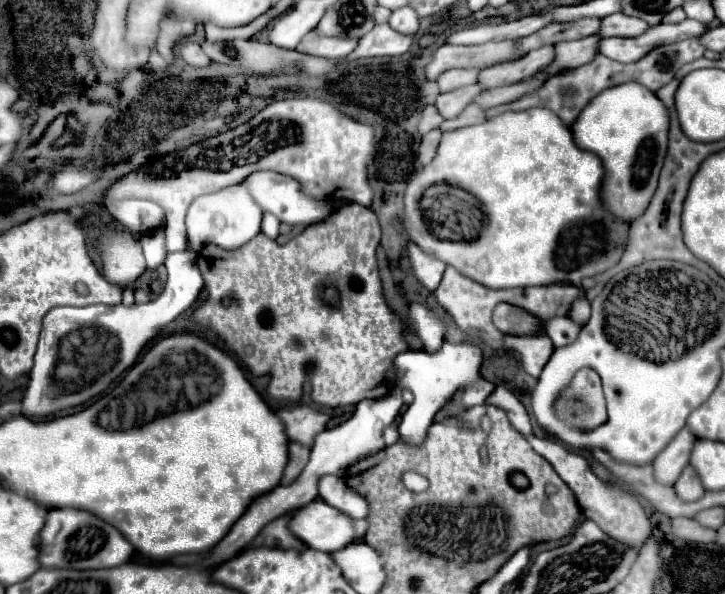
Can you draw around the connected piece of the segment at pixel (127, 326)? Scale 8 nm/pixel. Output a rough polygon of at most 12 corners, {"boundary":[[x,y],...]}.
{"boundary":[[170,252],[154,302],[44,316],[24,418],[102,394],[204,288]]}

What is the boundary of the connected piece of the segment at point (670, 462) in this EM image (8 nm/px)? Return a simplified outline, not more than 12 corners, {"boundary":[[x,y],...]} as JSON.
{"boundary":[[684,426],[656,456],[654,476],[672,486],[698,438]]}

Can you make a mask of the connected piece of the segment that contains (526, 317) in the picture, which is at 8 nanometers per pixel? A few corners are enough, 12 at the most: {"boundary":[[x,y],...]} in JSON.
{"boundary":[[498,304],[494,324],[504,334],[532,334],[540,322],[526,310]]}

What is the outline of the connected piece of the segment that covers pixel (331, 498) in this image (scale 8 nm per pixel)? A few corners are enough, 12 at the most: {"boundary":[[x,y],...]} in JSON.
{"boundary":[[326,475],[320,496],[352,518],[366,518],[368,502],[343,479]]}

